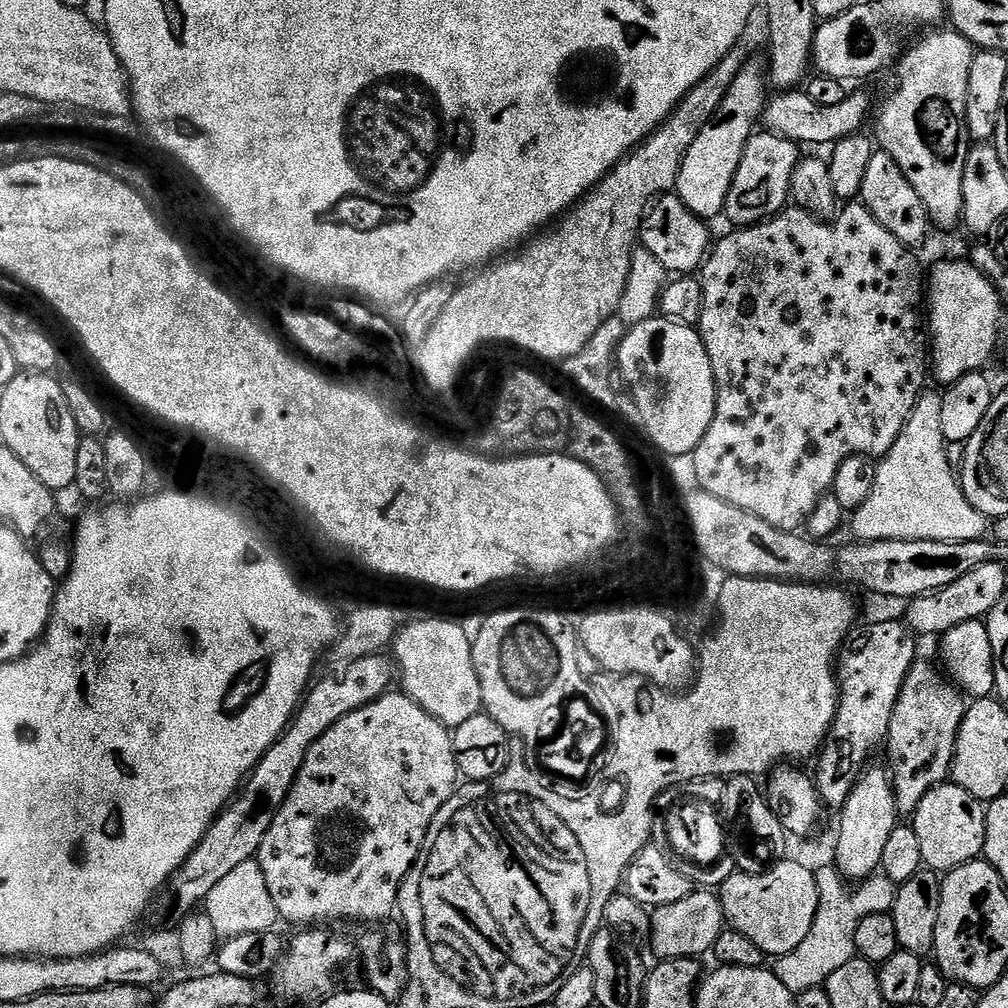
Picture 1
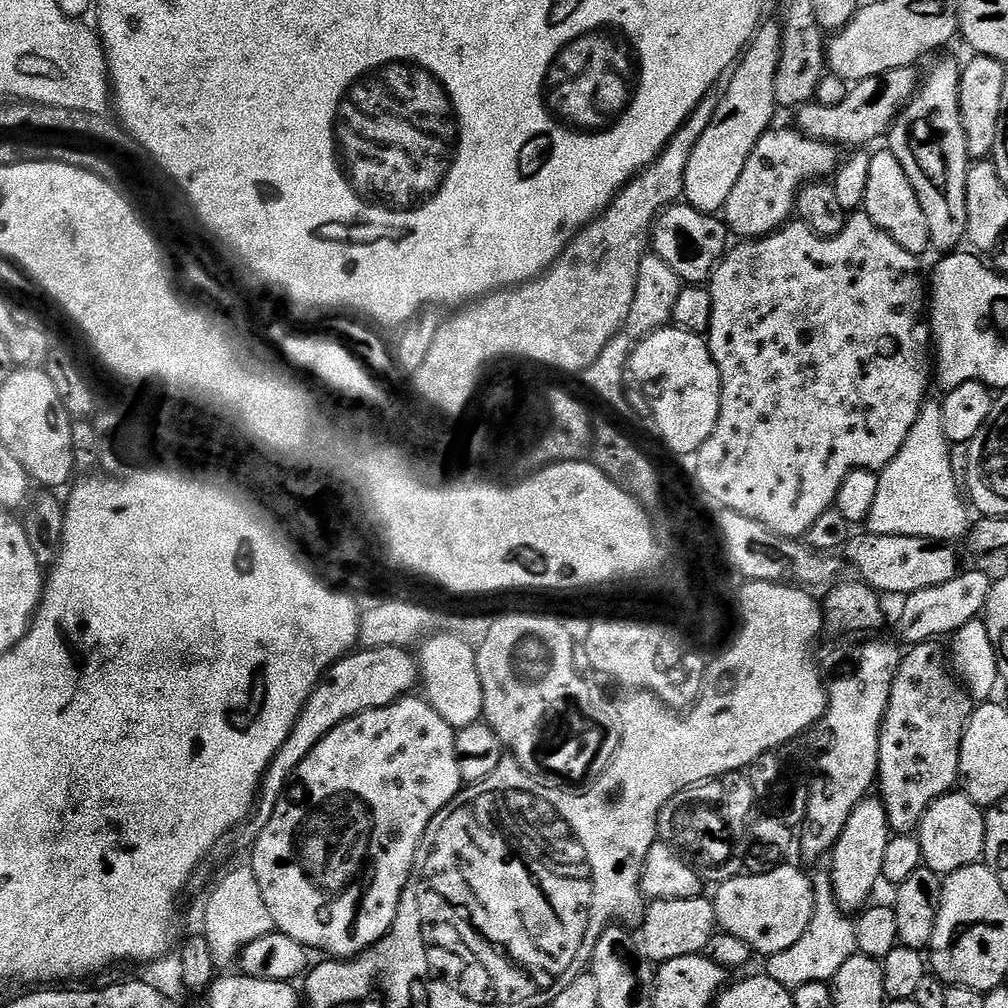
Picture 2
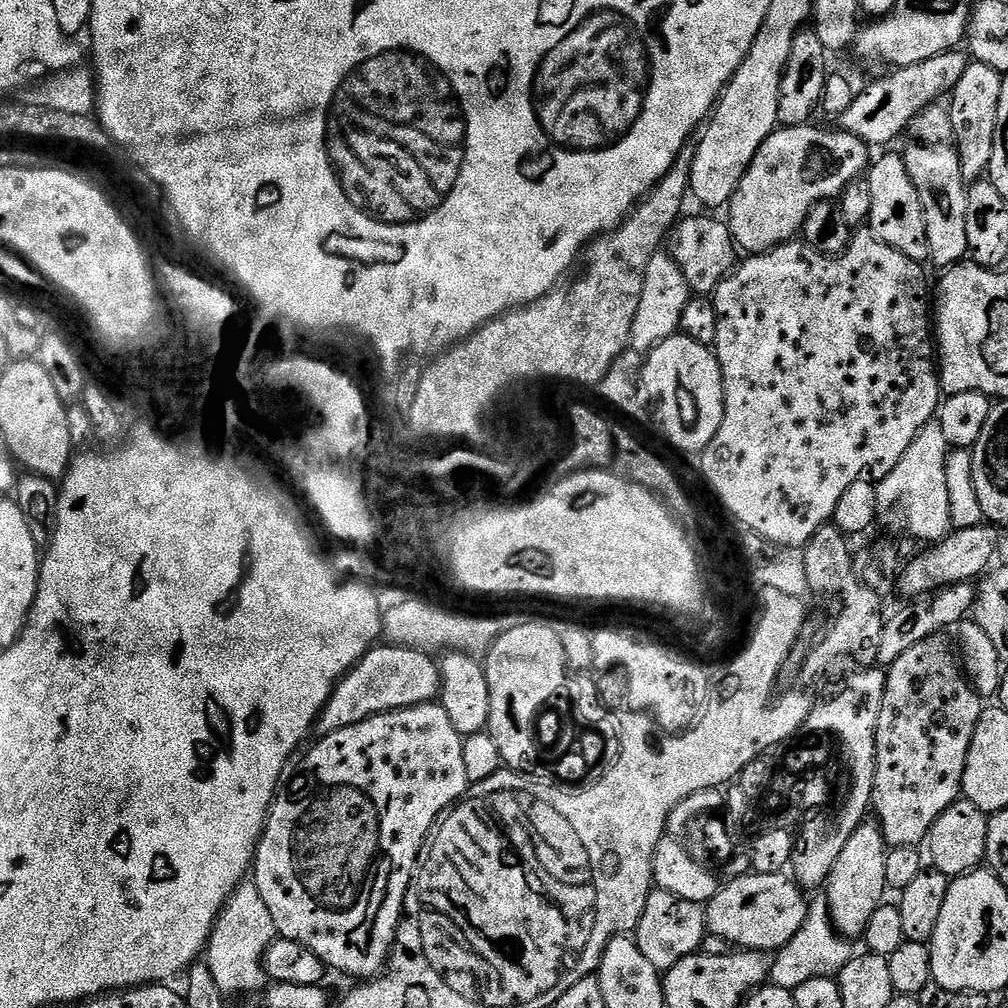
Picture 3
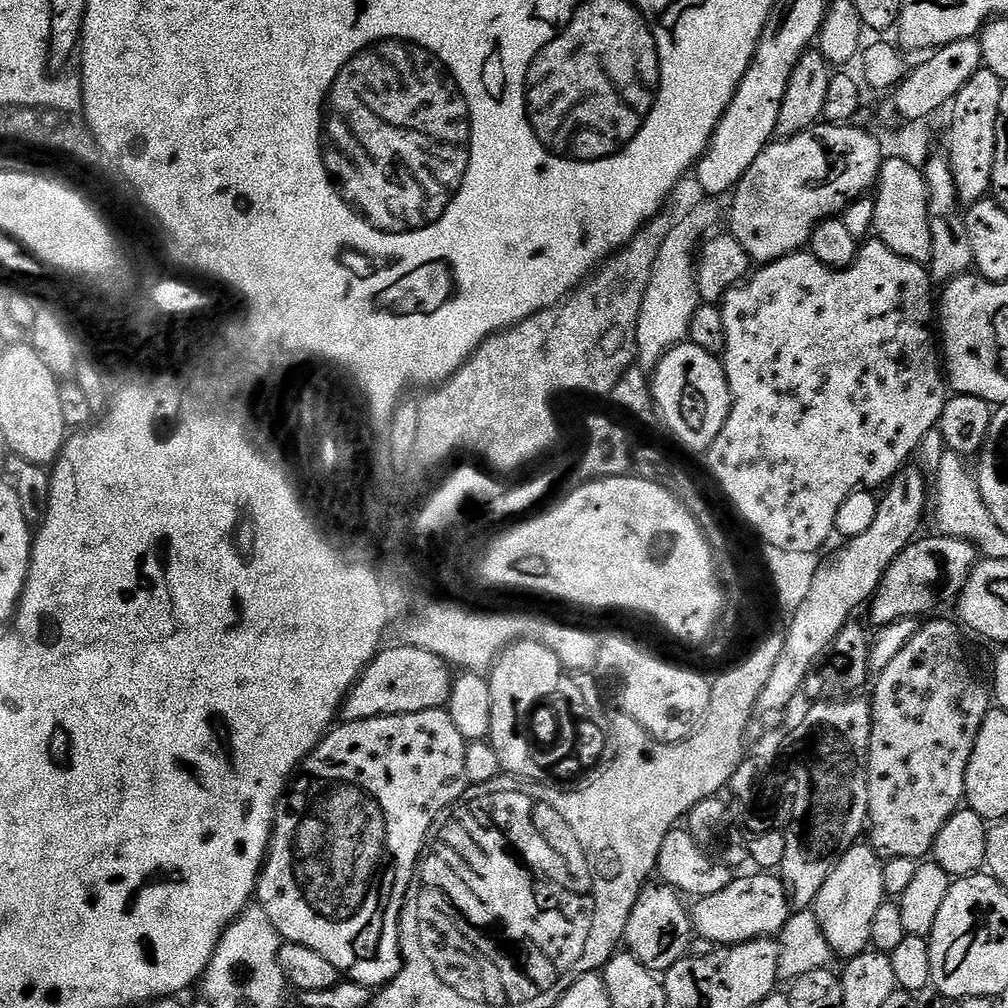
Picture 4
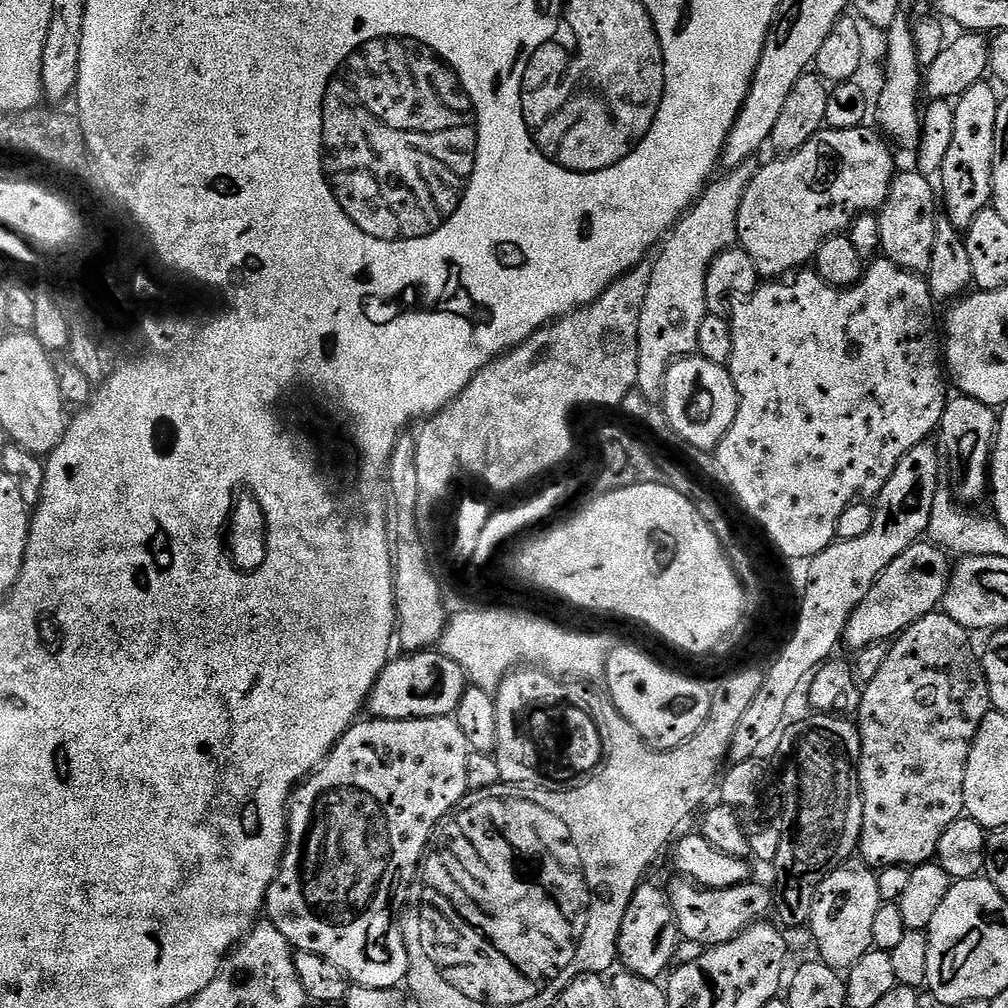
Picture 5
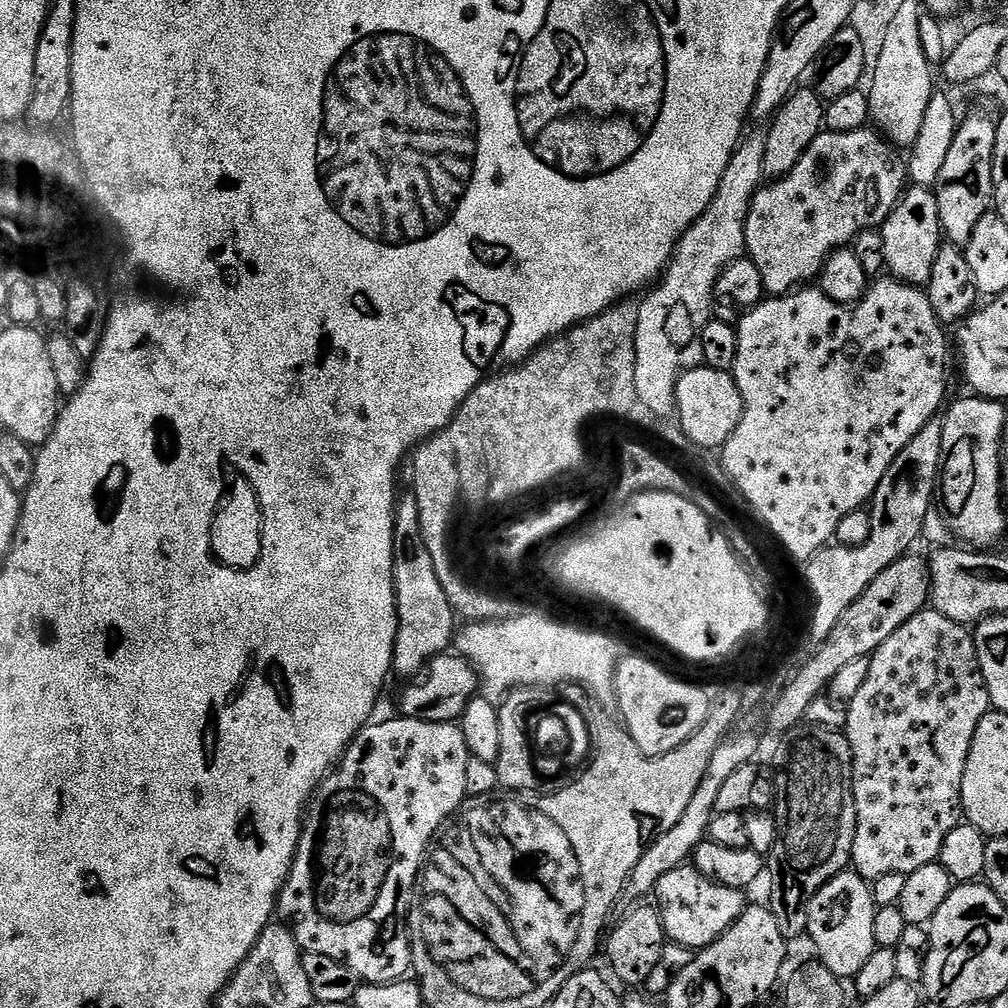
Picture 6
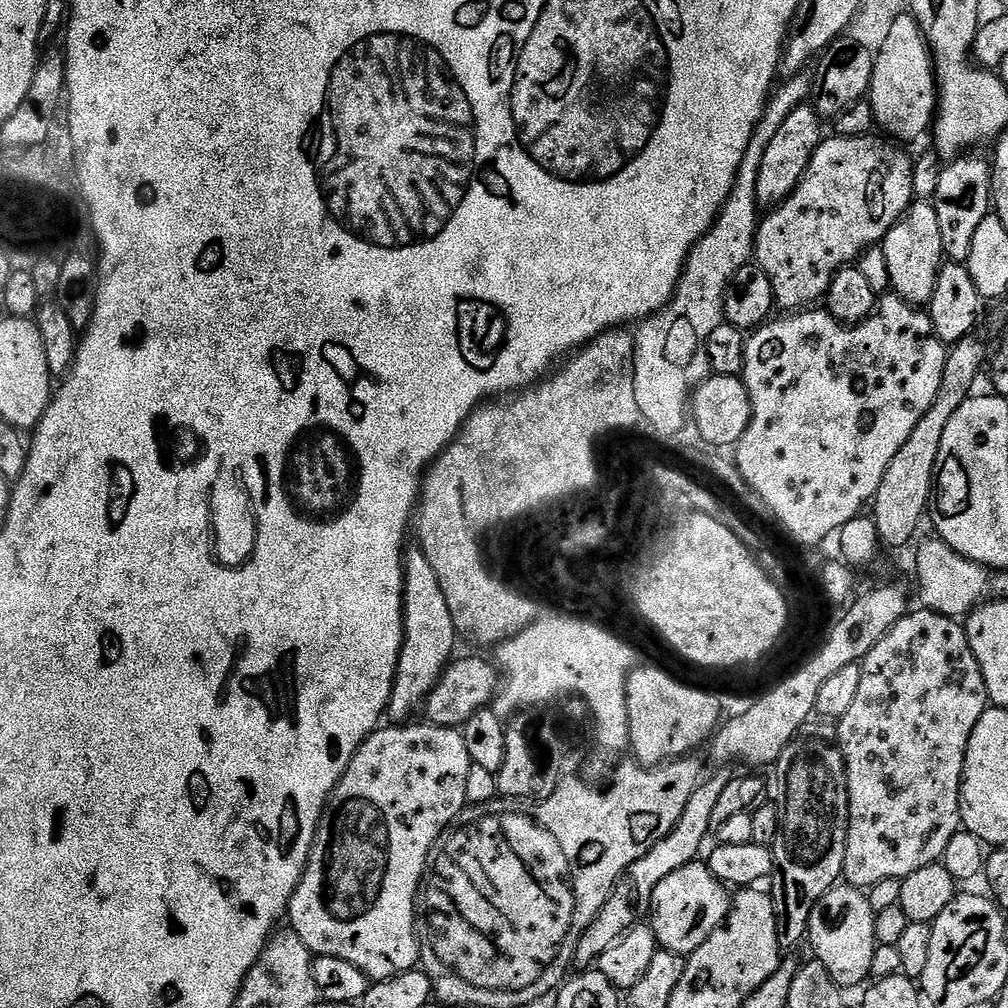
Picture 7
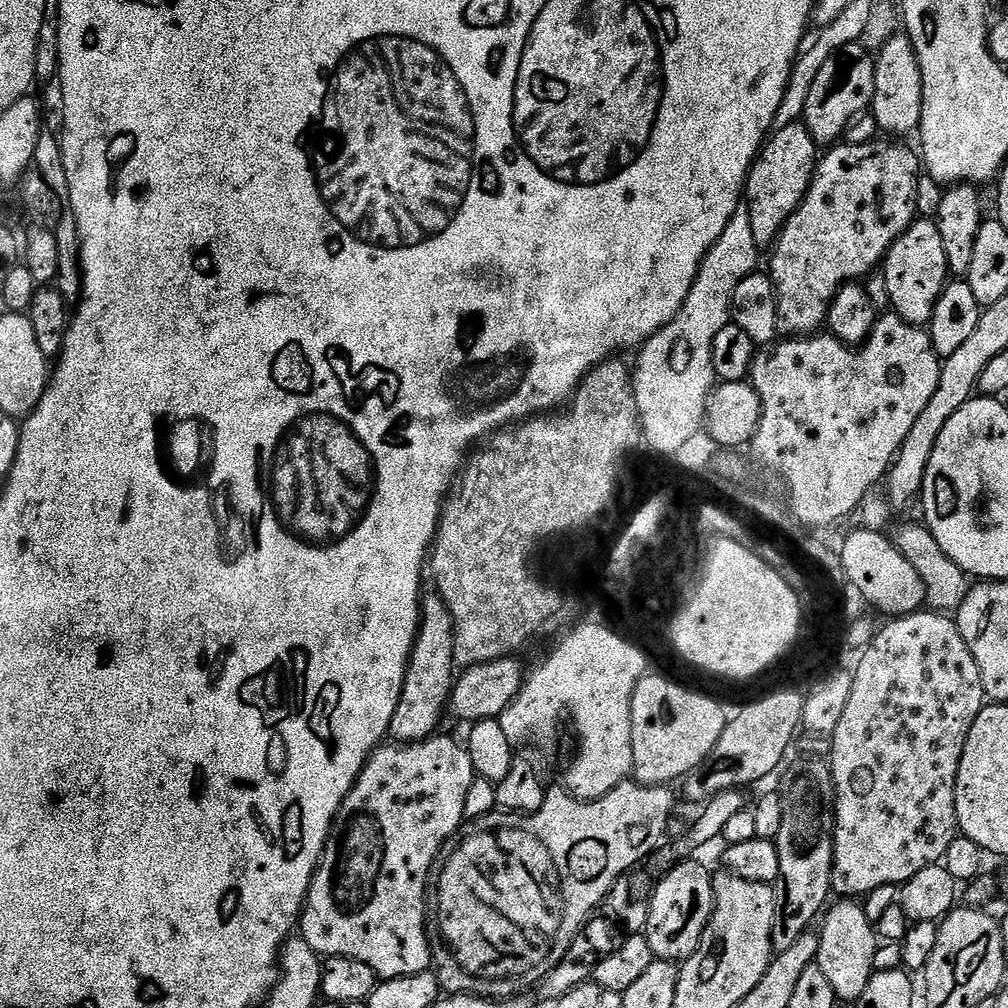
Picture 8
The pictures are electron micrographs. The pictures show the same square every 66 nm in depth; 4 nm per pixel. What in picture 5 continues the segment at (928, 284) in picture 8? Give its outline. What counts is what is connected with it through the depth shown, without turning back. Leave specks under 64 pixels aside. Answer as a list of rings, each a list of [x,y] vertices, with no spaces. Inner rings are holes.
[[[917,170],[897,171],[892,178],[890,194],[879,208],[878,215],[882,230],[880,251],[883,259],[894,262],[908,272],[926,274],[930,270],[930,257],[934,254],[934,234],[938,219],[938,192],[933,181]]]

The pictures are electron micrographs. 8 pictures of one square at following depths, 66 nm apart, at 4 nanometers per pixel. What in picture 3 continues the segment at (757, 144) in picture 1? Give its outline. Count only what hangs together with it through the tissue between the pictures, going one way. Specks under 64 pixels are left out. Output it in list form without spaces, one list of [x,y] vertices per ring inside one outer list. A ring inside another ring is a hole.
[[[815,123],[794,124],[777,127],[775,132],[758,146],[754,162],[746,170],[742,182],[734,190],[732,199],[726,205],[726,223],[736,240],[737,249],[755,254],[769,252],[803,233],[806,214],[823,200],[835,201],[844,193],[845,186],[854,179],[863,177],[870,164],[869,145],[863,144],[854,134],[843,130],[831,132],[828,128],[815,128]]]

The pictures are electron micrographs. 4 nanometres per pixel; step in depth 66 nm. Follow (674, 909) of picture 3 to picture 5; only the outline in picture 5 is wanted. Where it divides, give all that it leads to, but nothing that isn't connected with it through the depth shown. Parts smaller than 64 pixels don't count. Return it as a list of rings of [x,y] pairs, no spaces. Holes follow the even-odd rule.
[[[642,882],[638,885],[632,896],[630,906],[626,910],[626,918],[622,920],[616,951],[619,963],[624,963],[623,967],[627,971],[656,982],[661,979],[660,975],[663,977],[673,967],[675,951],[678,950],[682,937],[667,891],[656,884],[648,883]]]

